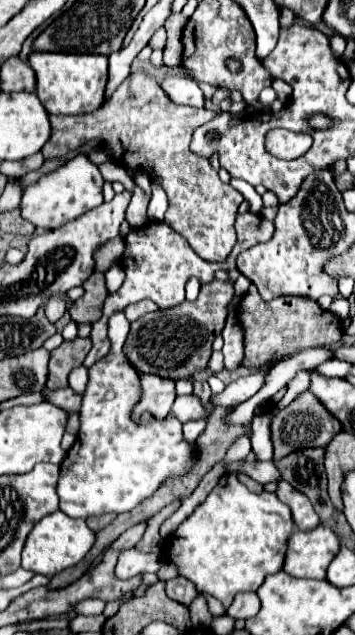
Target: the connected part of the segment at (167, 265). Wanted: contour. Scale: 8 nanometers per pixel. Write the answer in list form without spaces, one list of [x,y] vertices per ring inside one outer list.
[[[165,222],[161,224],[147,224],[143,228],[133,228],[125,240],[127,244],[128,258],[122,260],[121,265],[125,272],[125,284],[119,288],[119,292],[113,292],[107,296],[105,306],[103,306],[103,314],[97,322],[91,324],[91,342],[93,348],[85,358],[85,366],[93,366],[99,358],[103,358],[109,352],[109,338],[107,338],[107,320],[109,314],[115,314],[117,310],[123,310],[125,306],[139,302],[143,298],[151,298],[153,302],[157,302],[159,308],[173,308],[179,306],[185,300],[185,282],[189,276],[197,276],[201,280],[201,284],[209,284],[215,280],[215,272],[223,268],[223,264],[213,264],[213,262],[205,262],[201,256],[197,256],[197,252],[185,242],[183,236],[179,236],[171,226],[167,226]]]

